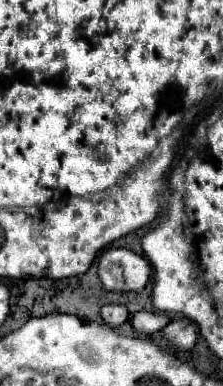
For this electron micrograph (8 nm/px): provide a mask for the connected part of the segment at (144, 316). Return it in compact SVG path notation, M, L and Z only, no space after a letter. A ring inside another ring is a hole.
M138 312L132 318L132 326L138 334L154 334L158 330L162 330L166 324L170 322L170 318L166 314L156 314L156 312Z

